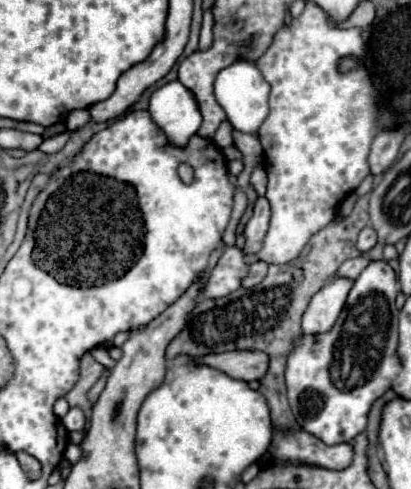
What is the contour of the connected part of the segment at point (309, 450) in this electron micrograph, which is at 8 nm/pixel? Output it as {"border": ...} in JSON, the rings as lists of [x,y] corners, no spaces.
{"border":[[[274,431],[268,453],[280,463],[314,463],[324,469],[346,469],[354,459],[354,447],[350,443],[326,445],[306,431],[290,431],[290,435],[278,435]]]}

